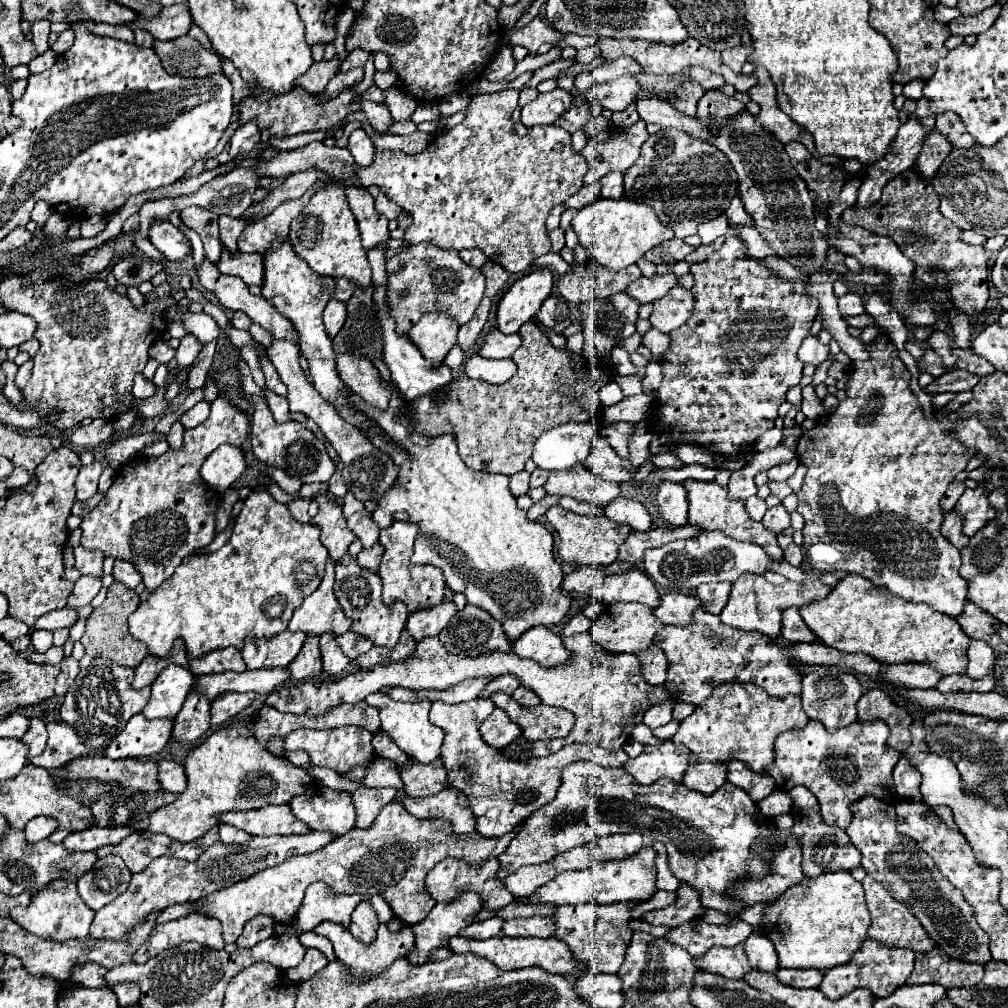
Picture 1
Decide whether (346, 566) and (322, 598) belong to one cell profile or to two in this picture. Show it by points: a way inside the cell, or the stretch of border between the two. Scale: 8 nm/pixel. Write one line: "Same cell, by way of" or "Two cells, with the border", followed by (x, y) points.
Two cells, with the border (335, 563), (333, 591), (346, 616), (352, 619), (351, 629)

